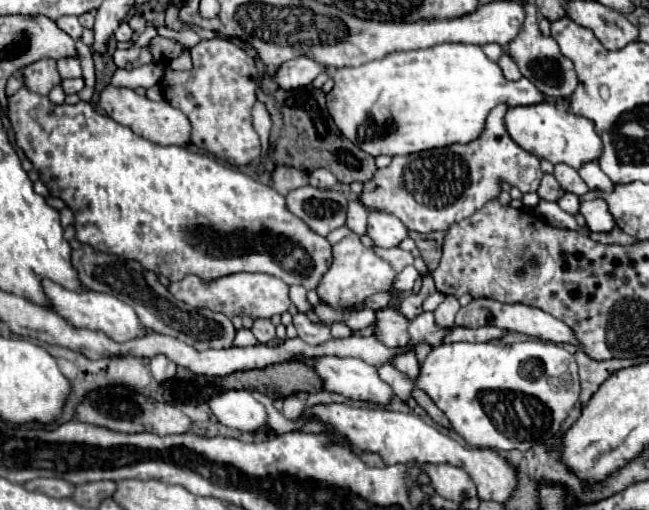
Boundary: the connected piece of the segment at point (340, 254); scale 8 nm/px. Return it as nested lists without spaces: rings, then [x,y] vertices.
[[[356,233],[346,235],[342,241],[332,245],[334,261],[330,269],[322,275],[316,293],[322,303],[330,305],[336,311],[352,311],[354,305],[362,305],[370,295],[390,291],[396,279],[396,269],[384,261],[380,255],[376,255],[372,249],[364,247]]]

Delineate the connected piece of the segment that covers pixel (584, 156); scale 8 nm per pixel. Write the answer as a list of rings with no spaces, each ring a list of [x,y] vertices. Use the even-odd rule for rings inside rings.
[[[542,101],[536,105],[524,105],[524,107],[512,107],[506,111],[504,125],[508,135],[516,145],[520,145],[524,151],[536,155],[538,159],[548,159],[550,163],[568,163],[574,169],[580,169],[586,161],[596,161],[602,149],[602,141],[594,131],[592,121],[578,117],[570,111],[558,111],[550,103]]]

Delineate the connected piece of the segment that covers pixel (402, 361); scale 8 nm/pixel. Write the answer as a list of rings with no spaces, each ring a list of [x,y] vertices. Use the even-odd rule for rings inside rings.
[[[414,349],[394,355],[394,357],[390,359],[390,365],[396,367],[398,371],[402,371],[408,379],[416,379],[418,373],[420,373],[420,365],[418,365],[418,359],[416,359]]]

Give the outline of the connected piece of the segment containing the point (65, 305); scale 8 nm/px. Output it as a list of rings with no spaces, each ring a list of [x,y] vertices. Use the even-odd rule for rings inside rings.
[[[42,279],[42,289],[44,289],[52,309],[76,327],[104,331],[114,341],[128,341],[128,339],[134,339],[134,337],[140,337],[140,335],[146,333],[146,327],[142,327],[142,323],[138,321],[134,309],[130,305],[122,303],[120,299],[108,295],[108,293],[98,293],[98,291],[90,291],[90,289],[70,291],[70,289],[64,289],[64,287],[52,283],[50,279]]]

